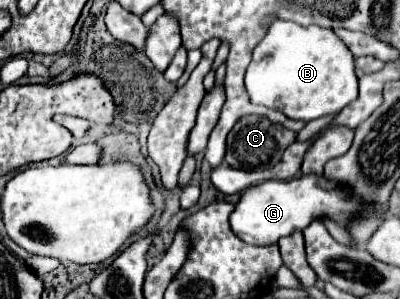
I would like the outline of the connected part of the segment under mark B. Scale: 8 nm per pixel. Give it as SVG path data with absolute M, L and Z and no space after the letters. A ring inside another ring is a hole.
M274 21L264 39L254 47L252 61L246 69L246 91L252 103L276 109L290 119L312 121L334 115L358 99L354 57L330 29Z

